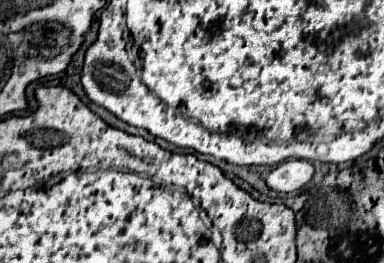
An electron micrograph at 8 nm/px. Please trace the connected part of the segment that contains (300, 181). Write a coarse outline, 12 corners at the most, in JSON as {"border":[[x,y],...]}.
{"border":[[286,160],[266,176],[276,192],[294,192],[308,184],[314,166]]}

